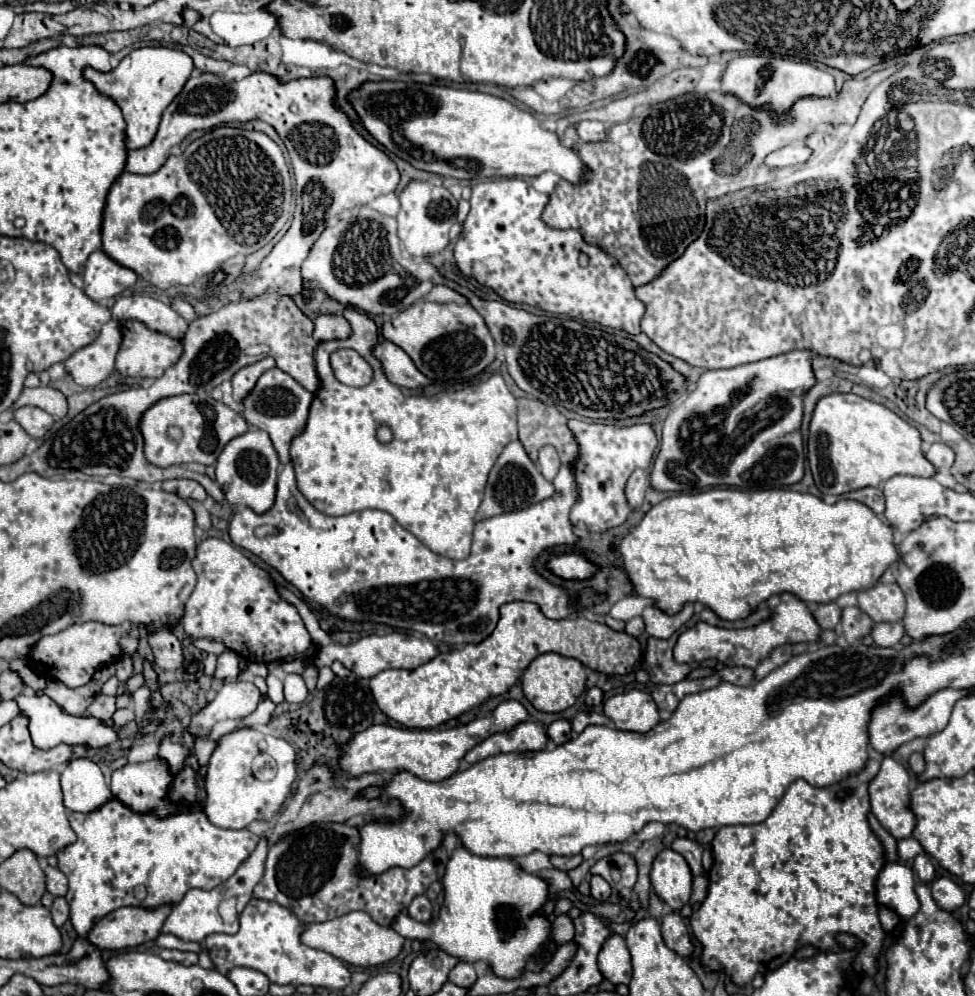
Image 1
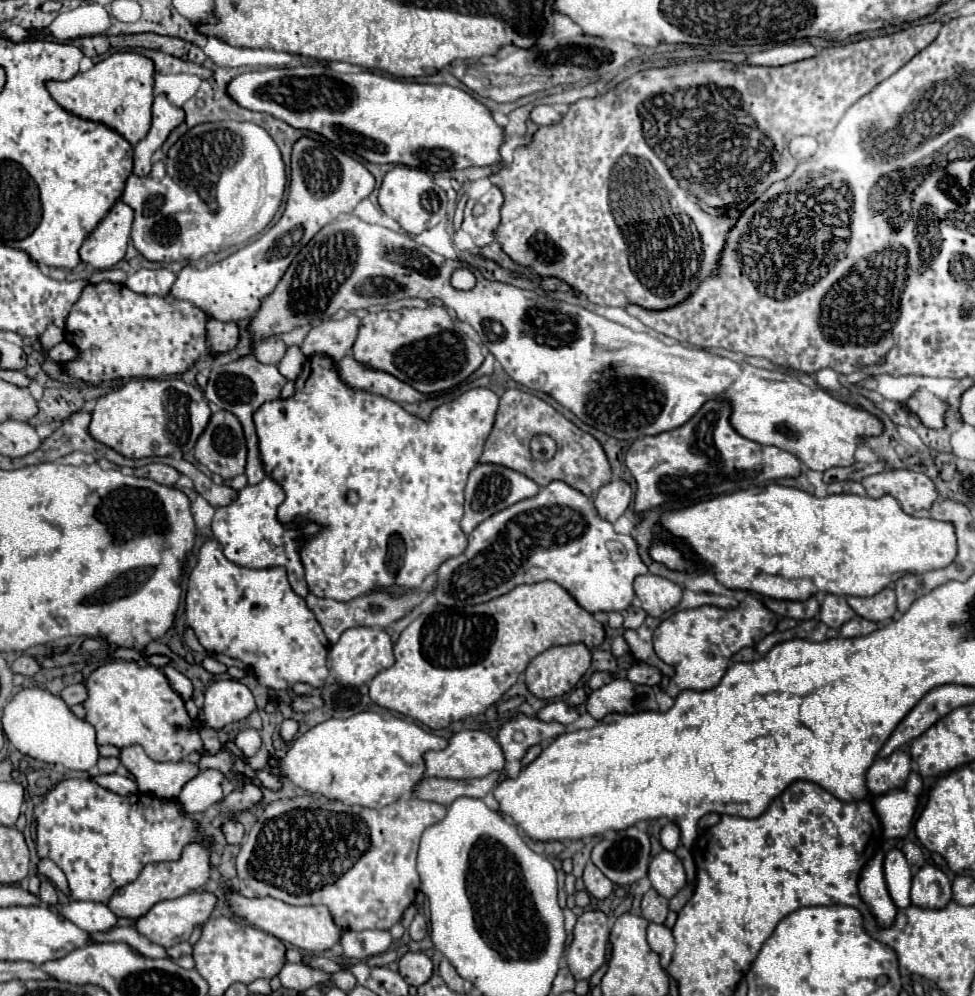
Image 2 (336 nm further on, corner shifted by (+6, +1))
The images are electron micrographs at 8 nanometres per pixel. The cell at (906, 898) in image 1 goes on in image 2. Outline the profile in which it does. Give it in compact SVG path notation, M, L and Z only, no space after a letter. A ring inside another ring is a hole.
M891 850L885 854L883 862L883 872L885 872L885 882L889 888L889 894L895 902L897 908L907 908L911 904L911 882L913 874L911 868L903 856L901 850Z

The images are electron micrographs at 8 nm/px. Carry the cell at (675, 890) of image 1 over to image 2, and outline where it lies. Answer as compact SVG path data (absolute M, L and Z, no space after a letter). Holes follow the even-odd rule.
M661 850L649 864L649 880L663 898L673 898L685 886L687 876L677 856L669 850Z

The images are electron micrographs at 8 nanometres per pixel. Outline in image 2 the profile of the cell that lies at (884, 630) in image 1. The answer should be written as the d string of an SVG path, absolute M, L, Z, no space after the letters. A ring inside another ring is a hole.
M855 616L853 620L849 620L845 626L841 626L841 636L843 638L853 638L853 636L865 636L865 634L871 634L877 630L877 624L875 622L869 622L861 616Z

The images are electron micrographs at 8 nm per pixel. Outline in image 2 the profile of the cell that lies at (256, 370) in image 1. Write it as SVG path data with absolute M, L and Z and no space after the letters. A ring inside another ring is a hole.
M271 340L271 342L265 342L265 344L259 344L255 346L253 350L253 356L261 362L261 364L279 364L279 360L283 358L287 346L281 342L281 340Z

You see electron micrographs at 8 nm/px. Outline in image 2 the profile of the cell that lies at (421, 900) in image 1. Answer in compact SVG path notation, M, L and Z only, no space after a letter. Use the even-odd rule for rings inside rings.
M417 914L409 926L409 934L413 940L423 940L427 934L427 922L423 918L423 914Z

